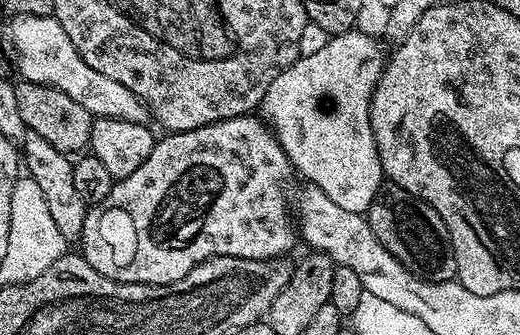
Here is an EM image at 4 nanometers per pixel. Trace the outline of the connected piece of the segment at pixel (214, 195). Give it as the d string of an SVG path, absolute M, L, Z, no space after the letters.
M247 113L224 121L216 121L212 125L204 125L200 129L163 134L163 139L161 136L155 142L152 153L148 153L148 161L144 161L144 165L136 169L136 173L128 173L128 177L117 180L108 197L104 197L104 201L93 204L87 210L80 240L80 253L88 261L88 265L92 265L96 273L121 283L168 285L172 281L180 281L184 273L217 255L245 259L277 259L290 253L286 251L293 249L294 239L296 243L296 223L292 218L291 208L290 211L286 208L286 195L282 192L282 186L289 181L290 175L292 176L292 168L274 132L267 128L261 118L253 119L254 117L253 114Z

